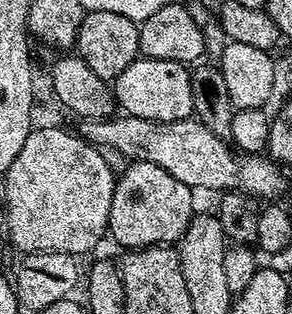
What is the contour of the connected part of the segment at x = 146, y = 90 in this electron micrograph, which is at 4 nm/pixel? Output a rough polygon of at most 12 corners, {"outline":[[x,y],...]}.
{"outline":[[140,56],[113,82],[118,108],[150,121],[193,113],[191,69]]}

